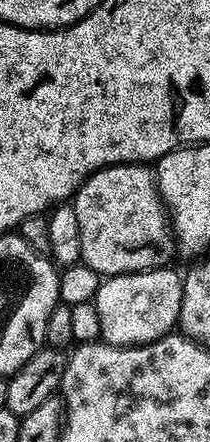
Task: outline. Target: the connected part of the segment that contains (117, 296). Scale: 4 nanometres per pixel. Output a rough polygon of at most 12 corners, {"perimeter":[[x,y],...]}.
{"perimeter":[[174,267],[109,276],[94,298],[102,343],[172,335],[183,276]]}

